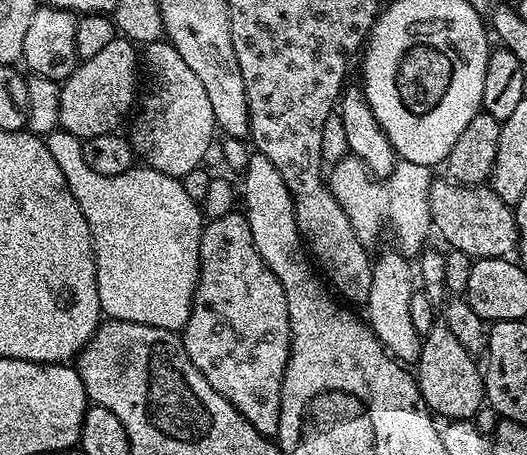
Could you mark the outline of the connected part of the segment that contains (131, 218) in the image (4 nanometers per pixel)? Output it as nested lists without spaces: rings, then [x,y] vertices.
[[[63,130],[50,132],[46,137],[50,158],[54,158],[54,162],[58,162],[58,170],[62,170],[62,178],[66,178],[66,186],[78,202],[78,206],[86,218],[86,226],[90,226],[92,249],[96,255],[96,281],[98,282],[98,302],[100,303],[101,313],[114,320],[142,322],[146,326],[158,326],[162,330],[179,333],[186,326],[186,322],[192,313],[192,299],[200,273],[200,235],[206,223],[205,217],[202,215],[201,205],[196,204],[194,198],[186,195],[186,190],[182,190],[182,182],[179,178],[147,166],[133,166],[122,174],[98,174],[97,171],[90,170],[90,166],[86,166],[86,162],[82,159],[80,142],[80,138]]]

